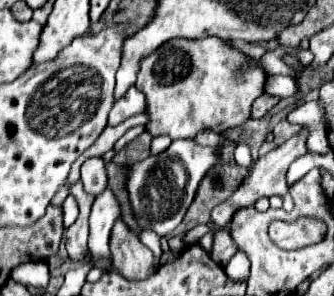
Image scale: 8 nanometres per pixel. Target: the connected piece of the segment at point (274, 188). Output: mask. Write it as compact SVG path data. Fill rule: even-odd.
M302 127L302 131L294 137L290 137L286 143L282 143L280 147L276 147L274 151L276 153L268 153L264 157L260 157L252 169L252 173L242 181L242 185L234 191L234 195L230 199L226 199L224 203L220 203L218 207L212 209L212 223L216 229L222 229L230 223L232 215L238 211L238 209L244 209L244 207L252 207L260 197L272 197L272 195L284 195L284 209L290 211L292 209L292 197L288 195L288 187L286 187L286 173L288 173L288 167L294 159L298 159L300 155L304 155L306 151L306 137L308 137L308 127Z

